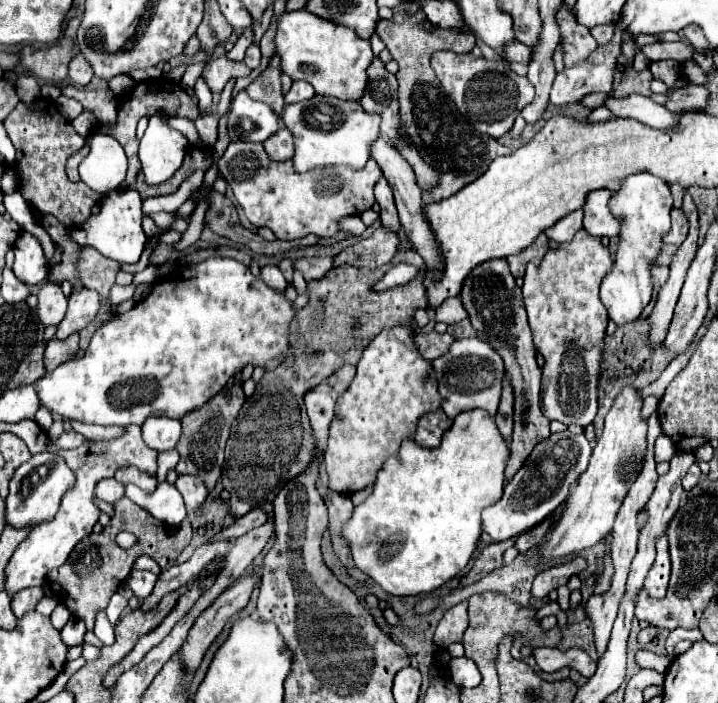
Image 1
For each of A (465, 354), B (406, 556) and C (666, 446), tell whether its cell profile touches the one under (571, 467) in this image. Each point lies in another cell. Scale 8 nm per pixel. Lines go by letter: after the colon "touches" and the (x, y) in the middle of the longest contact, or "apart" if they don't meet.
A: apart
B: touches (491, 506)
C: apart

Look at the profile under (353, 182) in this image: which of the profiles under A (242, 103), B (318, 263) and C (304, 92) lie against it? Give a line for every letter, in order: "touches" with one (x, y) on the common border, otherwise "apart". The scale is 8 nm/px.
A: touches (247, 140)
B: apart
C: apart

